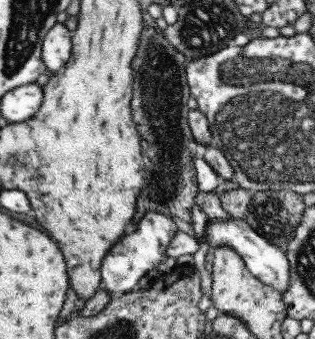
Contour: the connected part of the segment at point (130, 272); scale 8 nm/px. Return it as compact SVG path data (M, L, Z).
M145 213L137 223L139 229L115 242L100 263L101 287L109 293L125 293L136 289L138 279L164 260L164 249L177 231L176 225L165 215Z

